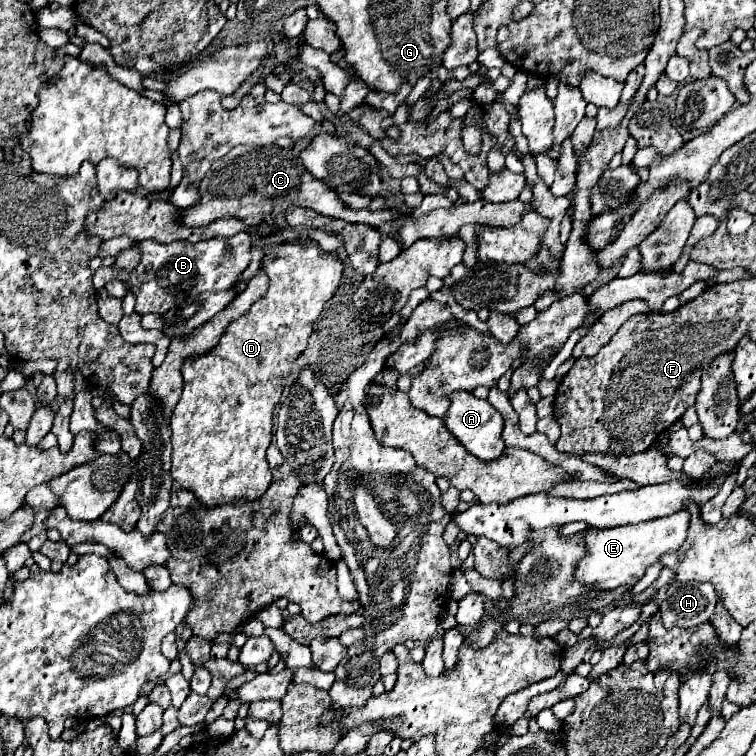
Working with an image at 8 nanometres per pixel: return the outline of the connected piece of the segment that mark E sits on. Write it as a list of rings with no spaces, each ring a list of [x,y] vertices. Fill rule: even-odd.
[[[680,510],[668,518],[656,518],[648,522],[640,522],[634,526],[616,526],[616,528],[592,528],[584,530],[584,544],[588,554],[578,562],[574,570],[574,580],[582,584],[594,584],[596,590],[614,590],[624,584],[636,584],[646,568],[664,552],[678,550],[686,540],[690,514]]]

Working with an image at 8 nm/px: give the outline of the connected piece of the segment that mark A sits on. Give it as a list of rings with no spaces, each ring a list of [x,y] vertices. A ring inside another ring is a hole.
[[[452,392],[450,396],[450,410],[446,412],[444,418],[446,428],[452,432],[452,436],[456,440],[460,440],[460,444],[474,454],[480,460],[494,460],[504,452],[504,442],[502,442],[502,416],[500,412],[496,412],[496,408],[492,408],[492,404],[488,404],[488,400],[476,398],[472,392]]]

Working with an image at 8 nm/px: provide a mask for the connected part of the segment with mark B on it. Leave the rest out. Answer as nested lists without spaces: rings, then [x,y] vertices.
[[[238,232],[230,238],[216,236],[202,242],[172,242],[172,244],[156,244],[154,240],[142,240],[136,244],[128,236],[118,236],[102,242],[98,256],[116,257],[122,250],[138,246],[142,252],[140,264],[130,272],[128,278],[136,278],[136,312],[140,316],[144,314],[166,314],[168,310],[194,300],[202,292],[212,290],[228,290],[234,288],[240,280],[242,272],[250,264],[250,248],[252,248],[252,236],[248,232]]]

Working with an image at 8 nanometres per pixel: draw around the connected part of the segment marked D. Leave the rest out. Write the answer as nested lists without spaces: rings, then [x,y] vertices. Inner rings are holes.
[[[288,242],[272,248],[262,258],[262,268],[270,278],[270,288],[242,318],[234,320],[220,344],[206,356],[190,358],[182,366],[184,392],[172,416],[172,490],[190,490],[204,508],[246,500],[258,500],[272,482],[272,472],[266,462],[266,450],[272,440],[272,418],[280,404],[292,362],[304,352],[312,334],[314,322],[320,318],[324,304],[334,296],[340,286],[344,264],[338,254],[324,252],[318,244]]]

